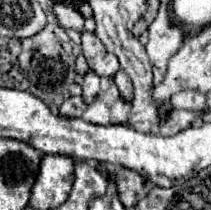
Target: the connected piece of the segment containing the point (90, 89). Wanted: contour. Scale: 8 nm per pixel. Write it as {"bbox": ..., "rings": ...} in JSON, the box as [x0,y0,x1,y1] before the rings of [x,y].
{"bbox":[82,71,100,103],"rings":[[[88,71],[88,73],[84,75],[82,89],[84,89],[84,93],[82,93],[84,101],[86,101],[86,103],[90,103],[90,101],[92,101],[92,99],[94,99],[94,97],[100,93],[100,77],[98,77],[96,73]]]}

